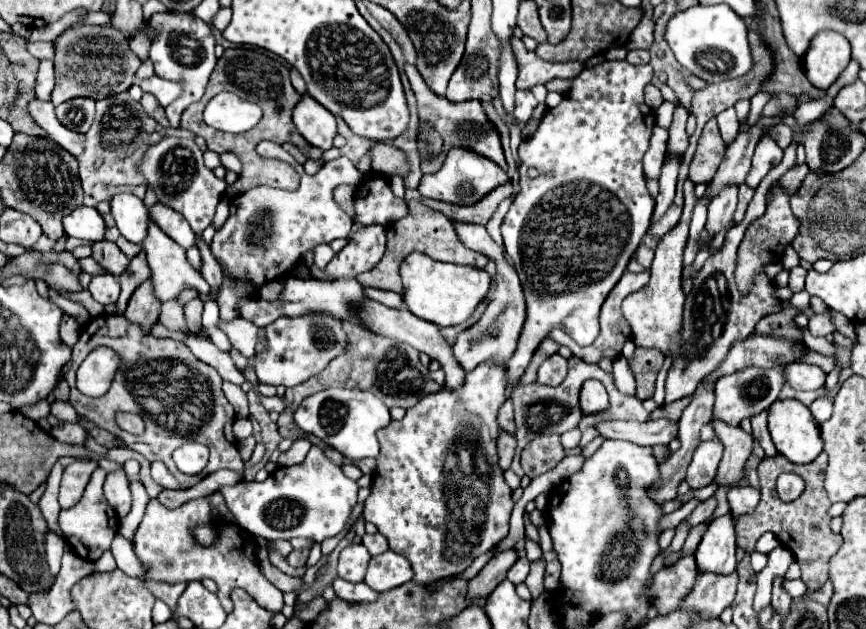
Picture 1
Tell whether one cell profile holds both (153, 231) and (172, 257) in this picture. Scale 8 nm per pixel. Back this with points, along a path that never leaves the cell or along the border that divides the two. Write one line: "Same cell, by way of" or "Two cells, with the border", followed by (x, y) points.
Same cell, by way of (162, 244)

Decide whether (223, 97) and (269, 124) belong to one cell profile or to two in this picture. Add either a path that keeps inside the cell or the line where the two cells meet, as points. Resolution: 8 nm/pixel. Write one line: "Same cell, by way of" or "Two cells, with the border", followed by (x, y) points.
Two cells, with the border (204, 109), (203, 122), (205, 124), (233, 135), (245, 133), (260, 122), (263, 111), (257, 103), (242, 99), (235, 92), (223, 92)

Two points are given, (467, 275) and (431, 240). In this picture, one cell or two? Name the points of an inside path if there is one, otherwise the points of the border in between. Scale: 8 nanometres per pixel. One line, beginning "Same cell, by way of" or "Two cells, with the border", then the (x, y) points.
Two cells, with the border (403, 294), (404, 284), (401, 282), (400, 267), (410, 253), (424, 253), (424, 255), (429, 255), (435, 261), (473, 265), (474, 267), (484, 269)

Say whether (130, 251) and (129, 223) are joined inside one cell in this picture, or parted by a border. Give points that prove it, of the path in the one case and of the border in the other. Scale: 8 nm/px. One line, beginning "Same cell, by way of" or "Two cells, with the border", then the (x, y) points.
Two cells, with the border (121, 236), (128, 239), (130, 243), (137, 243), (138, 245), (141, 245)

